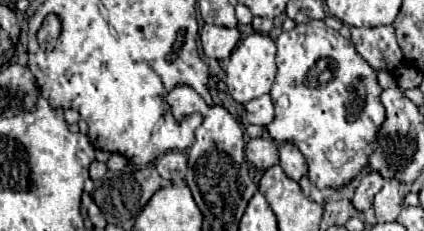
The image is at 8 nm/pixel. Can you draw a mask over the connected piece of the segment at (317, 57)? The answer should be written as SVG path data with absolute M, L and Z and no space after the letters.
M323 20L295 26L289 32L281 32L277 38L277 76L271 88L275 118L265 126L265 130L271 140L291 142L299 148L307 160L307 176L313 186L319 190L343 190L361 174L369 164L369 156L377 148L377 132L385 122L385 106L379 100L381 92L383 88L377 82L377 70L363 60L351 40L325 26Z

